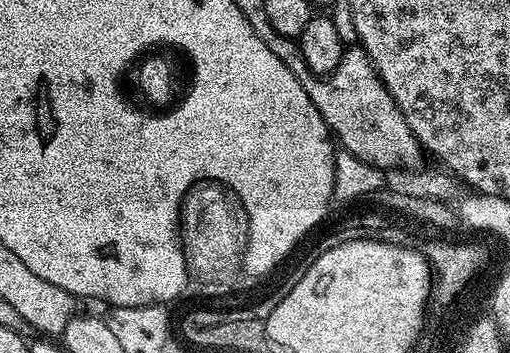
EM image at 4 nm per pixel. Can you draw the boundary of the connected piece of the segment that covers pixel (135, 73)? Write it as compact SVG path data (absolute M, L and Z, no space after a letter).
M169 40L150 42L118 70L118 94L122 94L122 102L130 110L138 110L146 118L166 118L166 114L174 114L174 110L186 106L186 98L194 90L194 74L198 74L198 66L194 66L194 58L190 58L186 46L174 46Z

